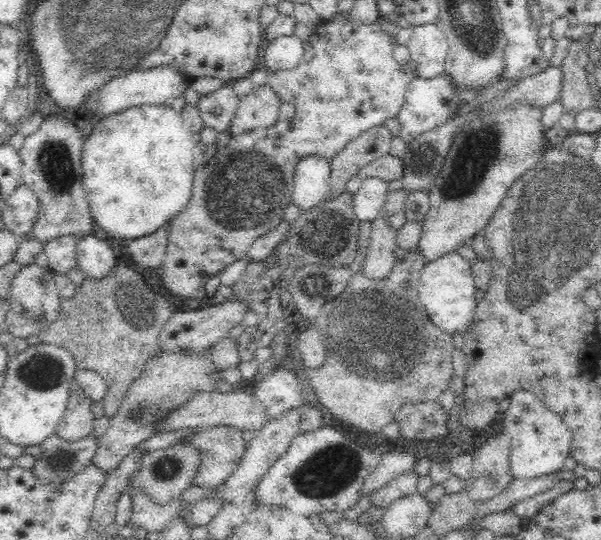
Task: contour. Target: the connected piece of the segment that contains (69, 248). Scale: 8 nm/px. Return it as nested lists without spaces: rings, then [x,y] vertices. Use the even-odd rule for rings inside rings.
[[[76,235],[59,236],[45,242],[45,254],[48,259],[49,269],[54,274],[67,274],[77,266]]]

